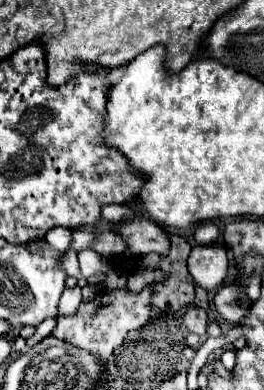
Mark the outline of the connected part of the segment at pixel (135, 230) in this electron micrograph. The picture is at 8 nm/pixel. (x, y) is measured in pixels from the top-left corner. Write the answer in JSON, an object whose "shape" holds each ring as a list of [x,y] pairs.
{"shape":[[[133,218],[129,222],[121,222],[117,232],[125,238],[127,248],[139,256],[149,252],[167,254],[169,250],[169,234],[167,230],[159,230],[155,222],[147,218]]]}

